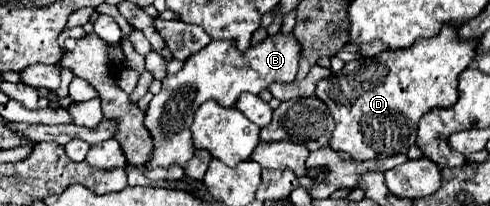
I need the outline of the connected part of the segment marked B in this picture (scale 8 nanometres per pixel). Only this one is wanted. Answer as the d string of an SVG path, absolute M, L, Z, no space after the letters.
M278 33L274 37L266 37L260 45L250 47L246 53L240 53L230 41L212 41L210 45L206 45L206 49L194 53L194 57L188 57L184 61L184 67L176 75L170 75L162 81L162 91L154 95L148 105L144 125L152 135L154 149L144 169L168 169L174 163L188 163L194 155L194 143L190 137L192 117L204 101L214 99L222 107L234 107L240 93L244 91L258 95L274 81L292 83L298 73L298 59L300 47L292 33Z

